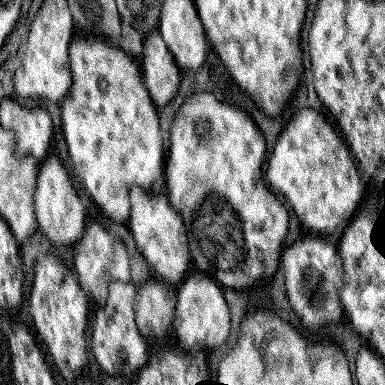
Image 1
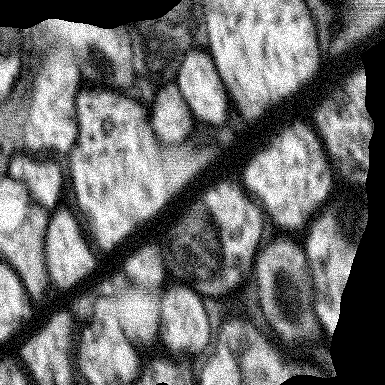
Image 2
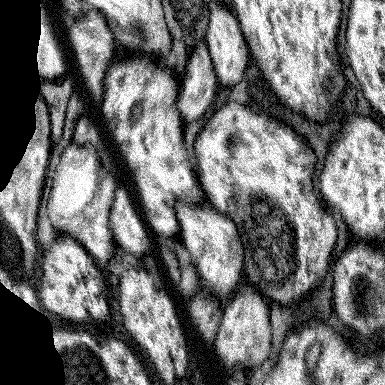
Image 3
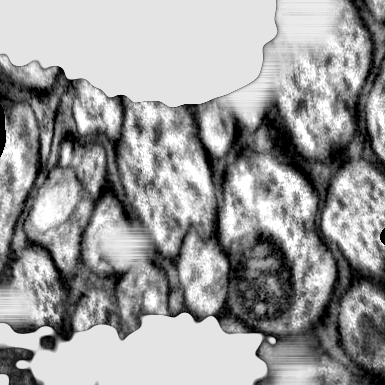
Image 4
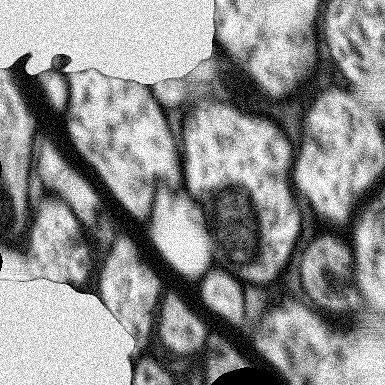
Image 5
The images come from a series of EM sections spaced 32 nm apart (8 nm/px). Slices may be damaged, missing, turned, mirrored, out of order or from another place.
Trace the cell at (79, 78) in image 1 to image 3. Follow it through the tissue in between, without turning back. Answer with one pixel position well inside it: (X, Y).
(138, 155)

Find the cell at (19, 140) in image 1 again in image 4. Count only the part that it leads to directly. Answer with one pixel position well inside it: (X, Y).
(90, 162)

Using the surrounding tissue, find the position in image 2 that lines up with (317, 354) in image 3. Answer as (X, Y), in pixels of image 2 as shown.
(245, 346)

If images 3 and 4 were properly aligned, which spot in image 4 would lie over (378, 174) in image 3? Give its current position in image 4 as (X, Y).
(372, 213)

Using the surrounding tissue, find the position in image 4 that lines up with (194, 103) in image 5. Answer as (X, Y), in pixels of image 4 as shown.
(238, 152)

